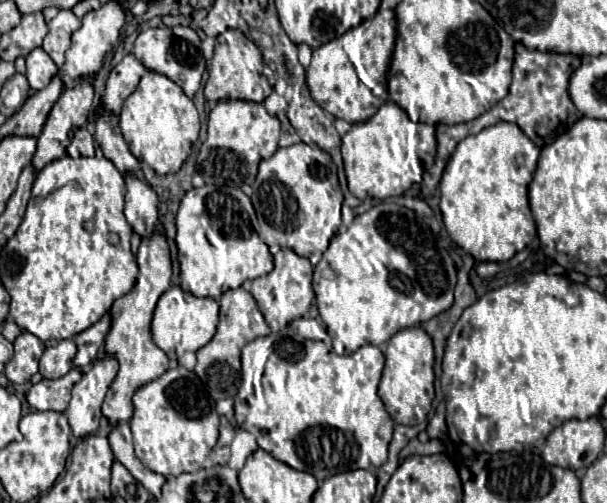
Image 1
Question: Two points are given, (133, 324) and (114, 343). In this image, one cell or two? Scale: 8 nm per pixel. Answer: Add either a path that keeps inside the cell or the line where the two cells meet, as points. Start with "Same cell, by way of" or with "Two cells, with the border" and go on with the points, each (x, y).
Same cell, by way of (121, 322)

